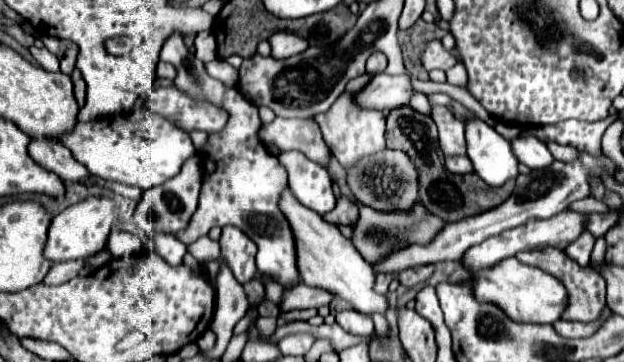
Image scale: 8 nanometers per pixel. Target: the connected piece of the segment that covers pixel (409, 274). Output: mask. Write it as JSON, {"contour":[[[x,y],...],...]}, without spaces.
{"contour":[[[424,265],[424,267],[410,267],[410,269],[404,269],[400,273],[400,283],[406,285],[406,287],[414,287],[418,283],[424,283],[432,277],[434,273],[434,265]]]}

